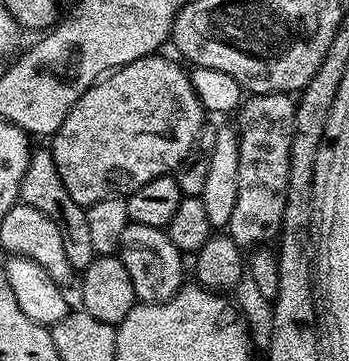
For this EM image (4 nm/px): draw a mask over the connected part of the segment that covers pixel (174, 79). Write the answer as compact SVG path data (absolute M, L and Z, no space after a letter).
M162 55L138 58L99 79L78 98L61 128L51 137L54 166L58 166L58 174L62 174L62 182L66 182L66 190L70 190L74 202L85 206L97 204L110 195L108 184L113 184L117 188L113 189L120 194L138 190L146 186L146 182L179 168L189 159L191 152L188 151L197 147L198 137L205 127L204 107L200 105L191 75Z

